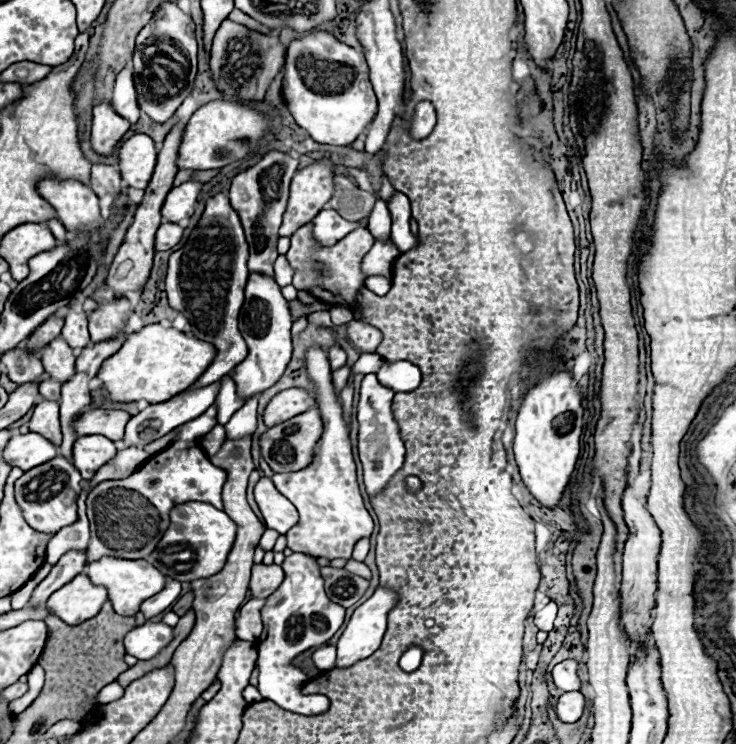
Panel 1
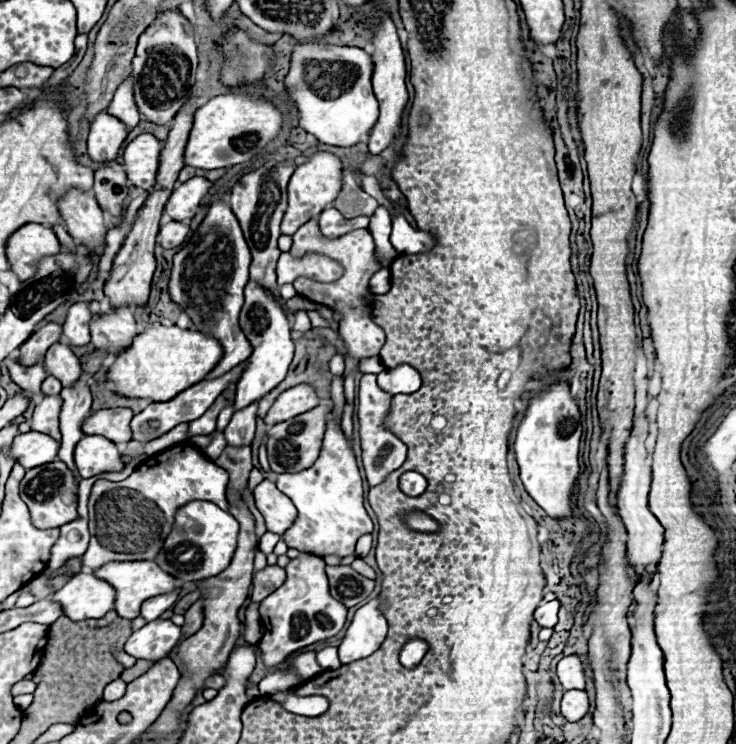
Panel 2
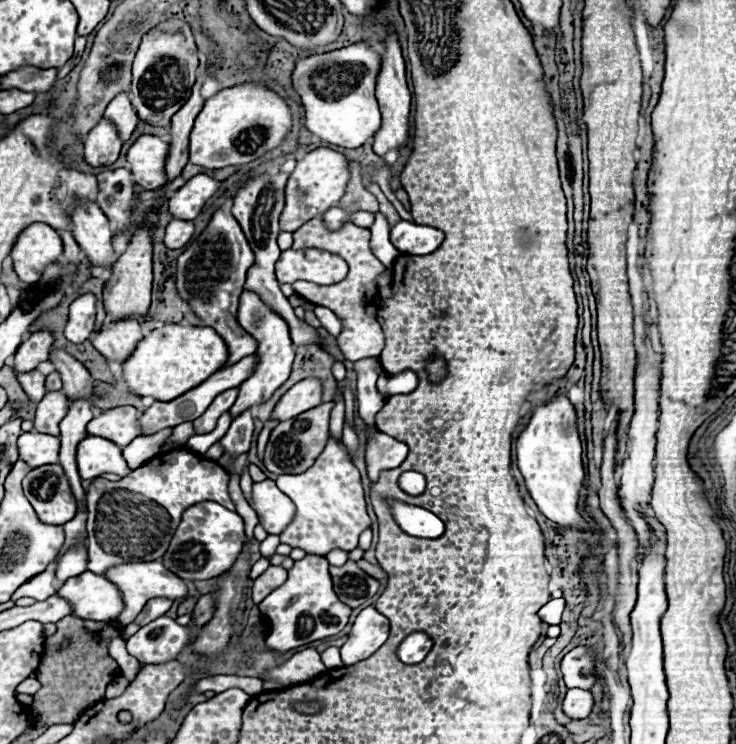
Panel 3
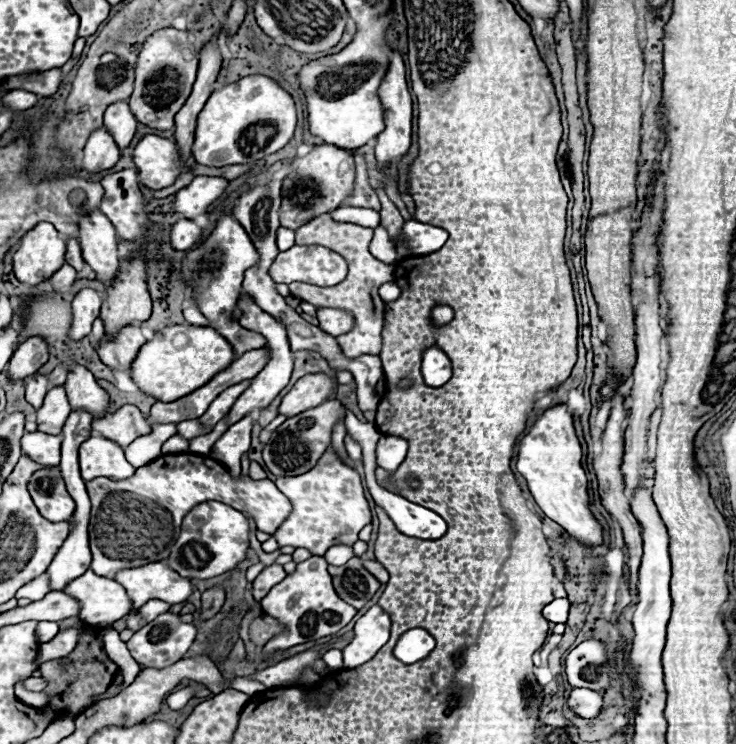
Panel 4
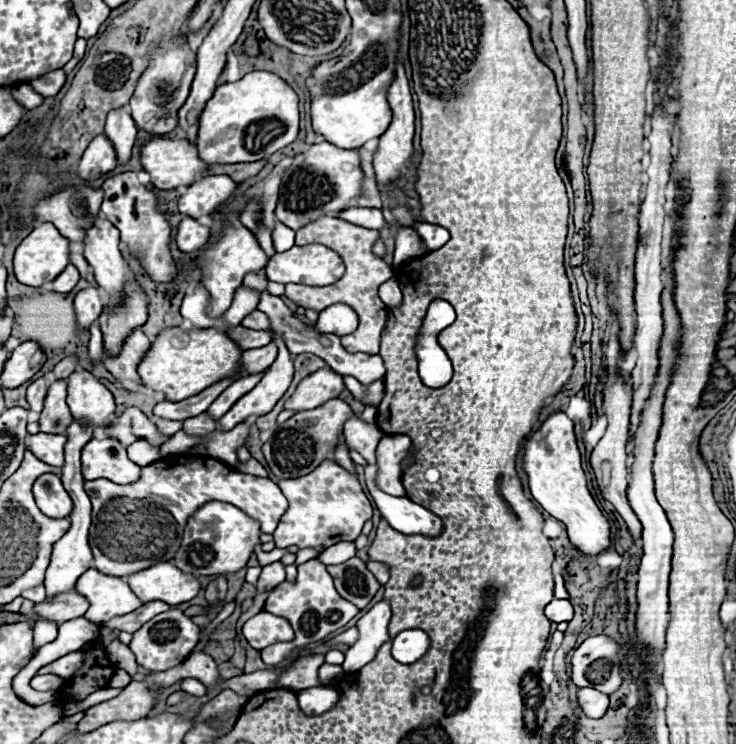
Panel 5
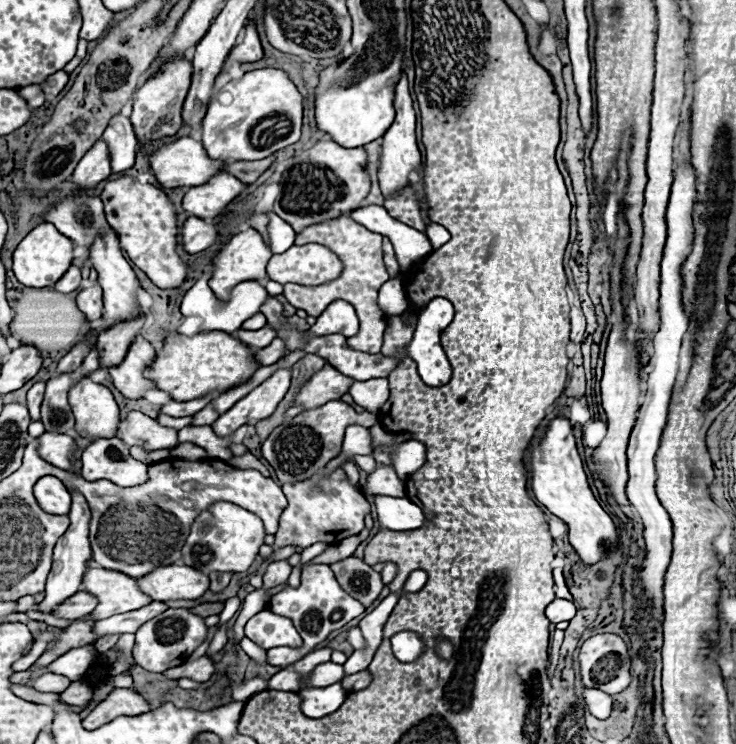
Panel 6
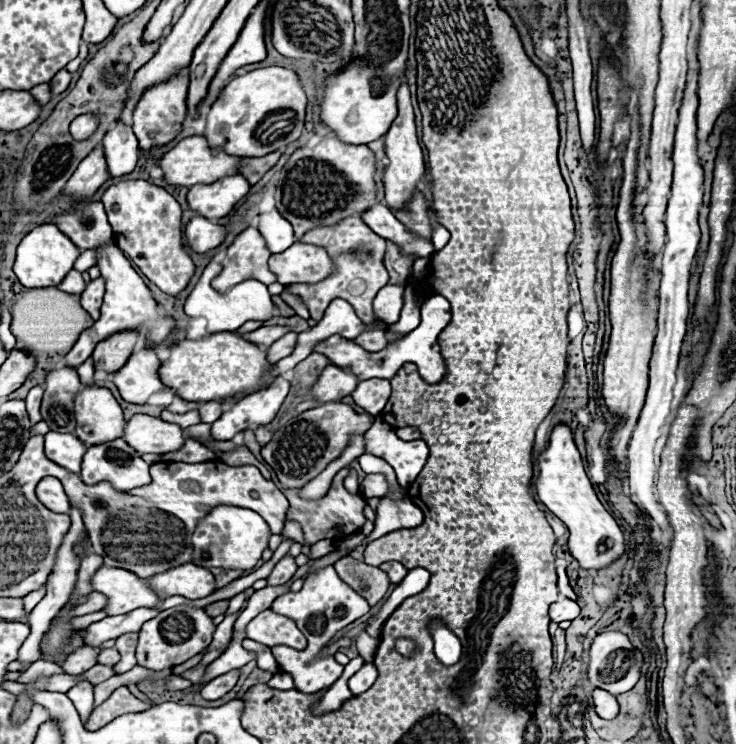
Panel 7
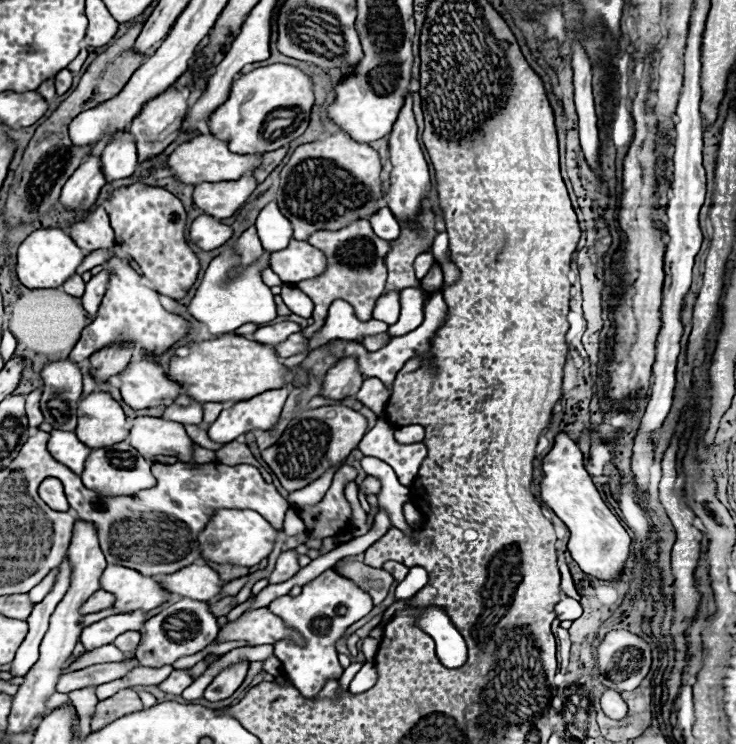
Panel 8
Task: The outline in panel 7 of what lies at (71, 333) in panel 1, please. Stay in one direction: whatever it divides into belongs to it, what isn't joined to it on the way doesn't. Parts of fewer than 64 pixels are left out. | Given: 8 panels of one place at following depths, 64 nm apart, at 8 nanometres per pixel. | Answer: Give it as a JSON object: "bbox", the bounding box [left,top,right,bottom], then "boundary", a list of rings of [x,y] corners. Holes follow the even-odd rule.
{"bbox":[80,278,104,320],"boundary":[[[102,278],[92,280],[92,282],[86,286],[86,290],[80,294],[80,304],[82,304],[82,308],[84,308],[94,320],[98,320],[98,316],[100,316],[102,296],[104,296],[104,280],[102,280]]]}

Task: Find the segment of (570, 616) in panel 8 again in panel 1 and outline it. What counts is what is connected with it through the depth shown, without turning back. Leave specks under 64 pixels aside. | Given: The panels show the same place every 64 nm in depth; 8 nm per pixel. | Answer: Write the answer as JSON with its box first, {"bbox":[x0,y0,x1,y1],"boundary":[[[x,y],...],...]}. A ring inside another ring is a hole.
{"bbox":[534,602,556,632],"boundary":[[[548,602],[542,610],[536,612],[534,622],[536,622],[536,626],[538,626],[540,630],[550,632],[552,626],[554,626],[554,618],[556,618],[556,604],[554,604],[554,602]]]}

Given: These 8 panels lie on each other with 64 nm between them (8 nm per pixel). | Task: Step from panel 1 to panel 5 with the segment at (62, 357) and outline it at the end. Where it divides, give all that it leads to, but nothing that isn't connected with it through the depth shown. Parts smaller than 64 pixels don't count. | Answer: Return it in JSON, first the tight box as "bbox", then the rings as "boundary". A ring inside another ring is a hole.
{"bbox":[68,368,114,428],"boundary":[[[82,368],[68,378],[68,406],[74,418],[86,418],[90,426],[106,428],[106,422],[114,420],[112,394]]]}

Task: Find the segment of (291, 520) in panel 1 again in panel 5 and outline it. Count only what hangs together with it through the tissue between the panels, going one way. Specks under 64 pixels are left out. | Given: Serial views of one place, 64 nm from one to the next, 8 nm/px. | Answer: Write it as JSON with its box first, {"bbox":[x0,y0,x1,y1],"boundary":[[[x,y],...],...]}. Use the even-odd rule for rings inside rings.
{"bbox":[84,455,288,576],"boundary":[[[178,455],[166,456],[142,468],[140,478],[132,484],[114,484],[106,478],[84,482],[84,488],[92,500],[92,526],[90,526],[90,546],[94,552],[94,566],[96,570],[108,576],[126,576],[130,572],[138,572],[148,568],[150,564],[168,562],[174,558],[174,550],[182,540],[182,532],[186,526],[186,518],[196,512],[206,502],[220,500],[234,504],[236,508],[244,510],[248,516],[260,522],[260,530],[264,534],[272,534],[278,526],[278,520],[288,510],[288,500],[280,492],[278,484],[270,478],[256,478],[250,474],[242,474],[232,470],[230,466],[210,457]]]}

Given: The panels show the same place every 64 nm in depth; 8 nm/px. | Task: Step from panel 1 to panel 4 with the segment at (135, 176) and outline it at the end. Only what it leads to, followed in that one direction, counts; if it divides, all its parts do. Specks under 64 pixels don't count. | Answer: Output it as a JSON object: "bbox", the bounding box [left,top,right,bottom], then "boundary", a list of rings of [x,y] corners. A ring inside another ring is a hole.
{"bbox":[132,134,188,190],"boundary":[[[154,134],[144,136],[136,144],[132,152],[132,160],[136,164],[140,182],[150,190],[166,188],[174,184],[174,180],[180,174],[188,172],[188,164],[178,164],[180,156],[176,142]]]}

